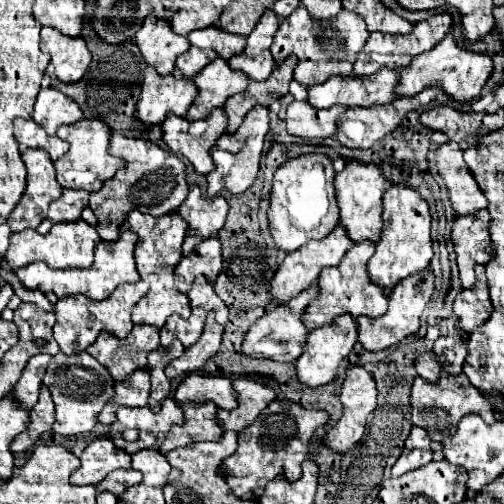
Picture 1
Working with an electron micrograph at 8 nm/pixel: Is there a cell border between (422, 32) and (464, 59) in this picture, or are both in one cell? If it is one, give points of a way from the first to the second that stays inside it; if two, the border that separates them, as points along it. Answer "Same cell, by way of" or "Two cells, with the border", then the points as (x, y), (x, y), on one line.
Two cells, with the border (397, 71), (408, 66), (413, 57), (433, 49), (439, 41), (442, 41), (451, 33)

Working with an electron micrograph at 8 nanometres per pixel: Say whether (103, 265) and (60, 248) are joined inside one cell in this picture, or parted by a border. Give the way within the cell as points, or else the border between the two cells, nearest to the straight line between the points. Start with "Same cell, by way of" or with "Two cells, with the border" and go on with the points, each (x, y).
Two cells, with the border (16, 272), (36, 262), (46, 263), (51, 269), (89, 268), (93, 265), (94, 250), (97, 243), (101, 243), (102, 240)

